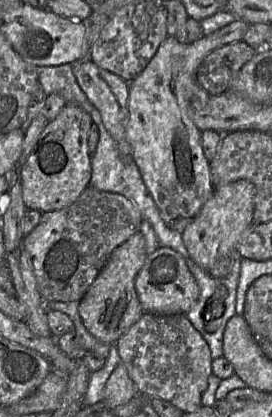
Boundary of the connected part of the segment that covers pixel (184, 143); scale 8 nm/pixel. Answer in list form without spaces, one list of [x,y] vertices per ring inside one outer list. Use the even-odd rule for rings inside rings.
[[[235,20],[220,30],[187,44],[179,42],[175,36],[168,35],[143,71],[129,82],[125,131],[132,148],[133,159],[164,223],[181,234],[198,215],[214,189],[209,161],[205,158],[201,146],[201,131],[193,122],[194,109],[190,107],[190,90],[196,84],[197,68],[212,50],[242,41],[249,26],[250,24],[245,21]]]

